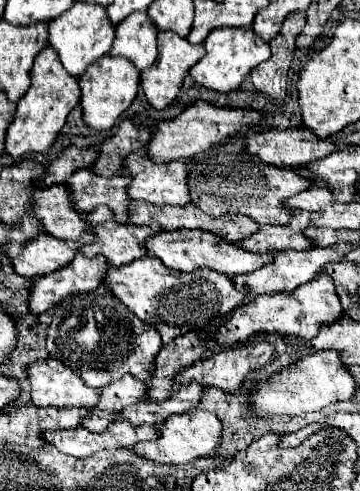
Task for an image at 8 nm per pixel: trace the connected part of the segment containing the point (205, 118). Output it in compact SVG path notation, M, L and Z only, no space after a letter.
M195 101L185 111L181 111L177 117L169 121L159 121L153 125L153 137L149 139L149 145L145 145L145 153L149 159L157 163L169 163L175 159L191 159L199 153L205 153L207 149L215 147L221 141L227 141L233 137L239 129L249 127L253 121L263 119L257 111L245 111L245 109L229 109L229 107L215 107L207 101Z

